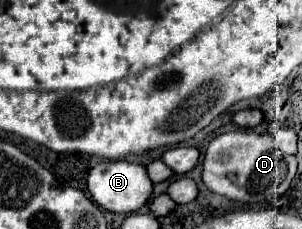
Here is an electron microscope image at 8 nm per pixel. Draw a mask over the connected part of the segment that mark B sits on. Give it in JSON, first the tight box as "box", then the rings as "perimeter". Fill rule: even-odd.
{"box":[88,160,152,212],"perimeter":[[[108,160],[108,162],[100,162],[96,164],[90,174],[88,174],[88,190],[94,198],[94,202],[110,212],[136,212],[140,210],[150,194],[152,194],[152,182],[146,174],[146,168],[142,164],[132,164],[126,160]]]}

